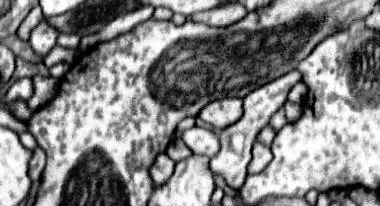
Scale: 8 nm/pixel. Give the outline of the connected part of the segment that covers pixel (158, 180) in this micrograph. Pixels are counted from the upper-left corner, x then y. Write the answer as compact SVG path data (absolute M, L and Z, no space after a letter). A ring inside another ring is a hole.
M158 154L156 160L154 160L154 164L150 166L150 178L152 178L152 182L156 186L164 184L164 180L170 178L172 170L174 170L174 162L166 154Z

